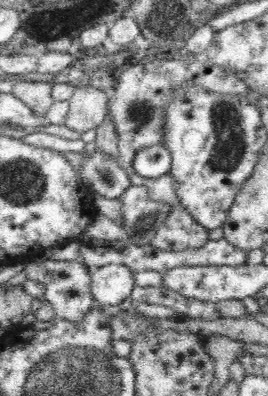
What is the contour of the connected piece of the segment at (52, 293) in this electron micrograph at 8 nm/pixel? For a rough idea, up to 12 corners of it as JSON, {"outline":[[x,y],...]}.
{"outline":[[29,259],[22,273],[45,287],[54,316],[84,318],[96,305],[82,259]]}

